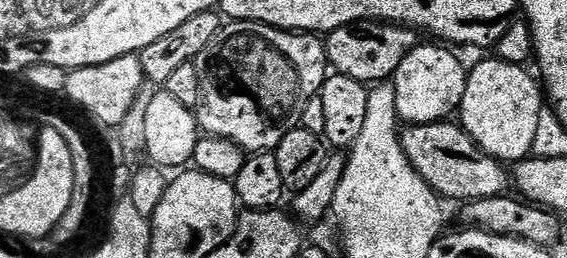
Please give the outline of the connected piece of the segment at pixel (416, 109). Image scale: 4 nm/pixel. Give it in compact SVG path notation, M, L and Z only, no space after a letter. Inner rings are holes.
M439 43L416 44L412 53L401 59L393 84L396 87L397 115L400 122L412 125L434 125L448 120L458 110L465 95L468 70L450 53L450 48ZM443 48L443 49L442 49ZM448 49L448 50L447 50Z

